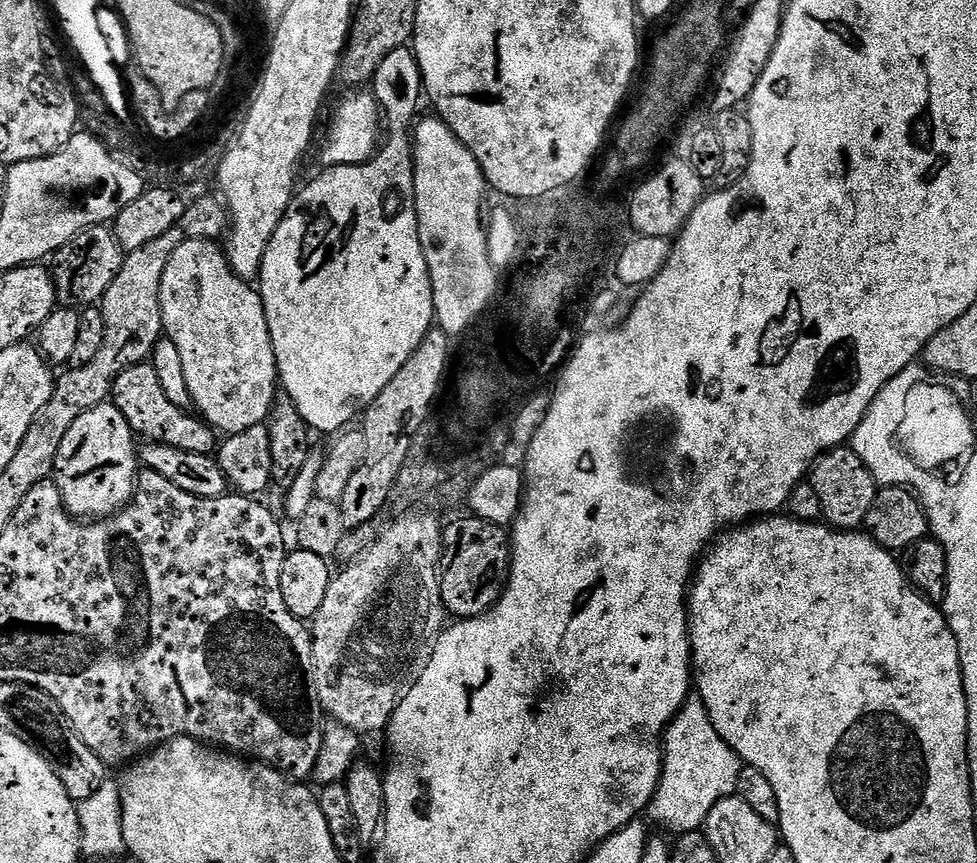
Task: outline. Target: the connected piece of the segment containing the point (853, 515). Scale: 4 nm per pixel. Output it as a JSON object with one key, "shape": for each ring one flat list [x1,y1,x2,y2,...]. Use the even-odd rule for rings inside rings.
{"shape":[[851,446,833,448,825,452,810,469,810,482,818,499,822,501,823,519,833,528,856,530,868,519,868,511,874,502,878,485,870,474,866,462,858,458]]}

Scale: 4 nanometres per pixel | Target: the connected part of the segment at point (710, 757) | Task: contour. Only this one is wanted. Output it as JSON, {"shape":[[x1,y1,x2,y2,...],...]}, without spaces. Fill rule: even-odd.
{"shape":[[690,694,662,737,660,781,652,796,650,813,675,834,700,832,710,810,722,798,737,795,741,767,739,754,714,730,702,698]]}

